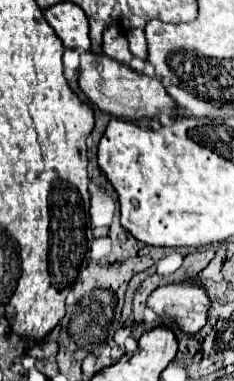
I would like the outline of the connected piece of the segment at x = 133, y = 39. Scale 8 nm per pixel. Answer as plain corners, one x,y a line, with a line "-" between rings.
130,31
128,41
130,41
130,51
134,53
134,57
146,61
148,59
148,45
144,39
144,31

